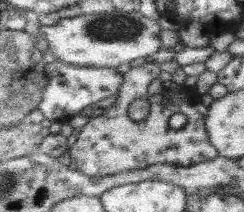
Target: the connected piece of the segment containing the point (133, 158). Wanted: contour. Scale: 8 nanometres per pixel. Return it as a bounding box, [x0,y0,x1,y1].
[69,62,220,177]

